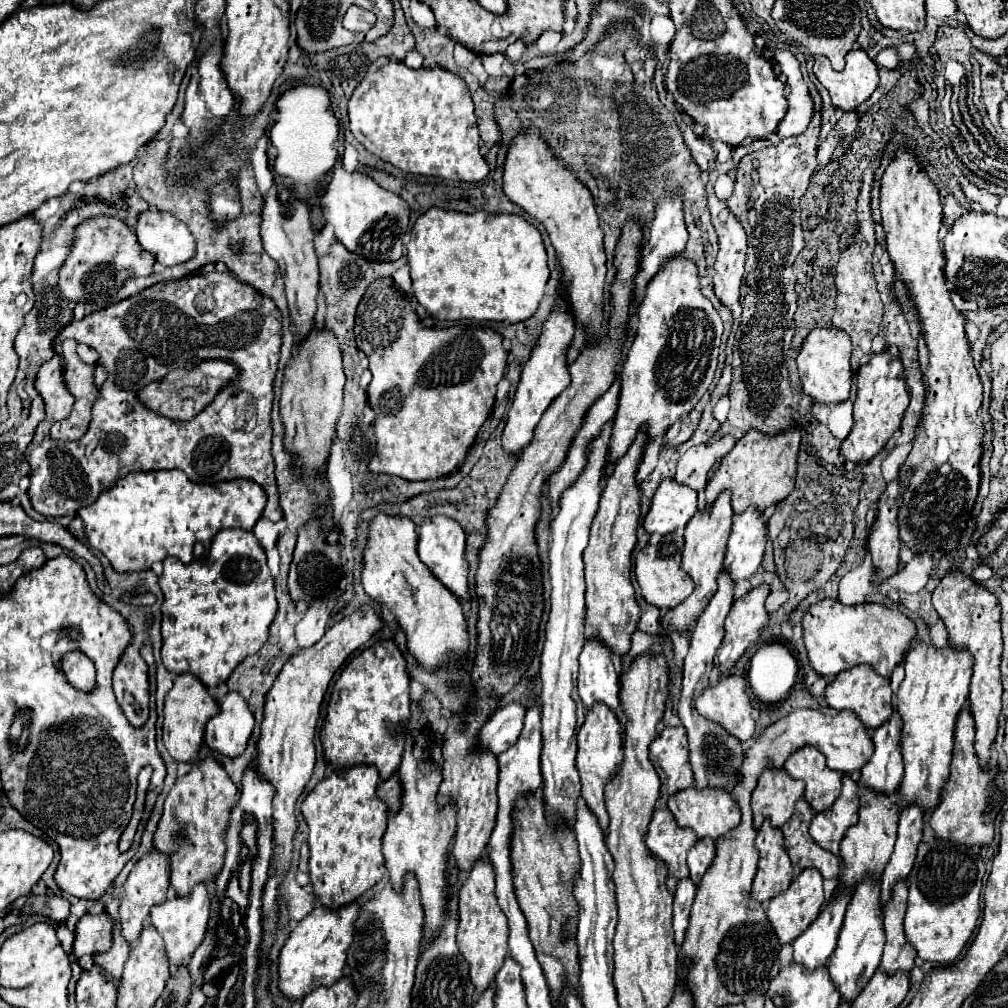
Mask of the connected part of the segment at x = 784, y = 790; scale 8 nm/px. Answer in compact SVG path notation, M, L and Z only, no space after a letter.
M764 769L758 785L752 793L752 813L754 813L754 827L758 829L764 819L770 819L774 827L782 827L794 813L794 803L802 797L804 785L798 779L792 779L784 769Z

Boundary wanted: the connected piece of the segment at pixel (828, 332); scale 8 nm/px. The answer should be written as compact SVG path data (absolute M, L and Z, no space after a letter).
M812 329L804 339L796 357L802 391L814 399L814 403L842 403L850 397L852 369L850 369L850 337L840 329Z

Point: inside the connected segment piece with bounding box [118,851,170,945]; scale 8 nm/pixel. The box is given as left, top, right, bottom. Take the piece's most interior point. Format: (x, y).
(147, 885)

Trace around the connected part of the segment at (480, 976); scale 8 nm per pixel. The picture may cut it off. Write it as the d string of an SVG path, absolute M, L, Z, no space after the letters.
M476 861L468 873L460 895L458 895L458 949L464 961L470 967L470 981L476 987L476 993L484 993L502 967L502 961L508 953L508 919L502 913L496 895L494 895L494 869L482 861Z

